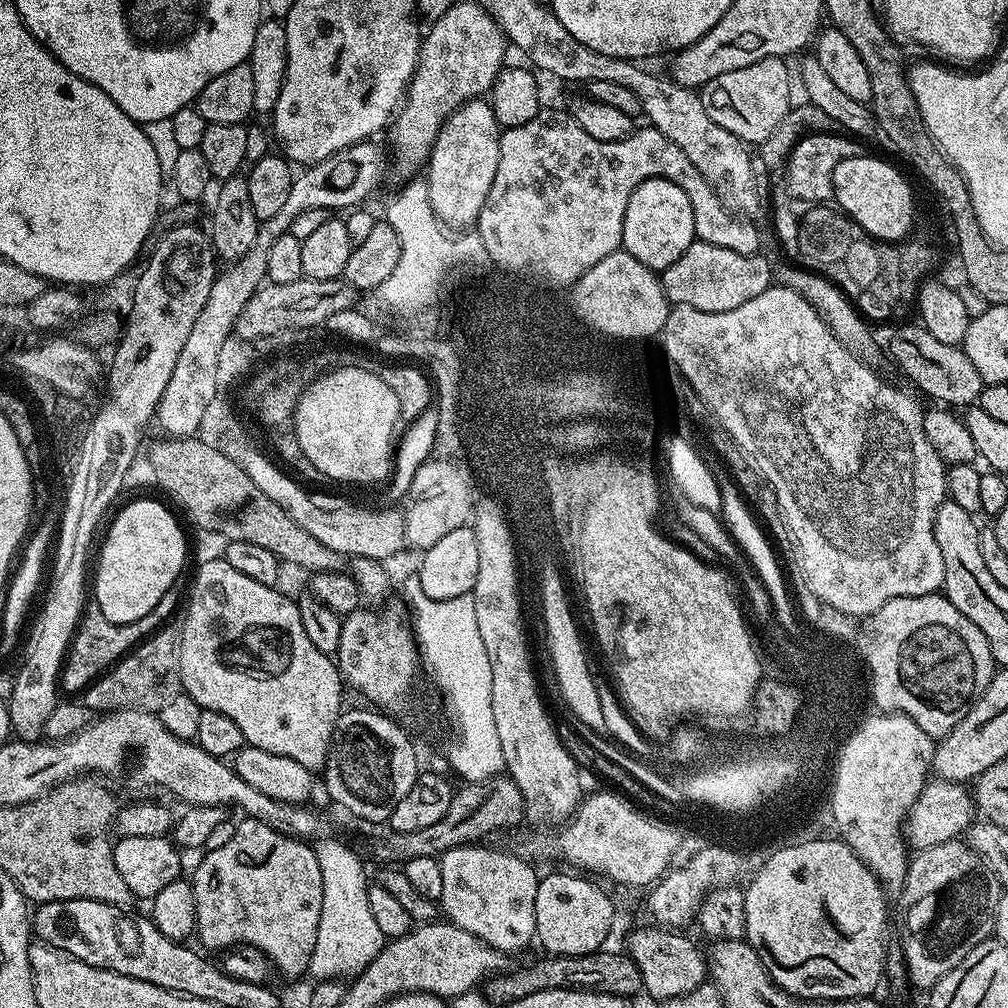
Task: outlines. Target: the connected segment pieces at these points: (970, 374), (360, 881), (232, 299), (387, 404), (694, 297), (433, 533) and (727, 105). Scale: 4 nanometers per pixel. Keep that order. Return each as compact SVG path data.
M919 322L908 323L901 323L897 327L901 328L892 340L892 356L896 359L897 366L908 375L907 383L917 393L925 392L932 402L940 406L975 405L985 382L978 370L974 370L974 362L966 358L963 347L934 338L934 334L930 334L930 330L926 330Z
M332 838L324 839L314 844L322 870L322 918L318 918L318 942L314 942L314 958L310 958L308 972L316 975L317 981L340 980L363 972L386 943L370 910L370 880L364 877L359 854Z
M374 140L356 143L318 164L309 165L301 171L302 174L297 173L293 177L289 197L281 209L273 217L259 223L253 246L243 257L231 263L228 270L223 269L217 275L204 309L228 312L228 316L239 318L248 300L267 279L267 255L271 246L274 246L275 239L291 231L294 219L298 218L298 215L312 209L326 209L329 212L342 208L348 210L365 203L364 200L379 186L386 166L388 167L387 149L376 143Z
M340 368L329 371L324 376L317 378L308 388L305 388L296 401L296 433L298 434L298 442L302 446L302 454L306 454L306 458L310 458L310 462L314 462L314 466L318 466L318 470L322 470L322 474L329 481L341 480L344 484L376 484L379 480L381 482L387 481L394 463L394 438L392 440L392 435L396 432L396 424L400 423L400 404L397 395L378 374L372 373L370 370Z
M695 239L686 254L682 254L678 262L663 269L659 278L669 305L681 304L694 306L694 310L725 312L738 310L738 306L750 302L750 298L758 298L762 290L773 287L774 268L773 265L768 265L764 254L747 256Z
M428 459L424 465L418 468L410 485L410 490L402 504L402 515L404 518L404 542L410 549L420 548L427 550L434 546L434 542L439 542L450 534L450 530L458 530L469 523L468 515L472 512L472 484L468 481L468 476L456 464L451 464L448 460Z
M771 56L762 58L750 66L742 66L742 70L730 70L730 74L718 74L718 78L710 78L710 82L706 82L703 88L699 89L700 101L706 114L710 114L710 119L718 122L722 130L730 130L730 134L734 134L749 146L758 146L766 142L766 138L770 138L770 133L778 126L778 122L782 122L782 118L786 118L788 109L794 104L794 99L792 100L794 76L793 73L792 76L788 73L788 68L784 64L787 63L781 57Z

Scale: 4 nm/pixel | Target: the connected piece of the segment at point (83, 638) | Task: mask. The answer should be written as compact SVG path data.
M173 586L170 590L166 590L166 594L162 594L162 598L158 602L158 606L154 606L154 610L150 610L150 614L146 614L142 618L138 618L138 622L130 622L129 624L115 624L110 622L102 610L95 606L85 607L84 615L80 617L80 625L76 627L76 633L72 635L72 642L68 646L68 654L64 657L63 665L60 669L59 687L64 688L68 692L83 693L84 689L92 683L93 680L104 675L117 660L127 656L137 644L148 639L153 632L157 631L165 622L173 619L172 611L182 604L182 596L180 600L179 587Z

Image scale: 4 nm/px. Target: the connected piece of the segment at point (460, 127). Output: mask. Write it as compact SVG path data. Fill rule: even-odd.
M477 98L475 100L467 100L461 108L455 108L450 114L450 118L445 120L444 125L440 128L438 138L432 147L432 157L428 160L426 165L426 181L430 194L430 206L434 208L434 212L444 224L459 230L468 230L479 221L480 211L484 205L486 194L490 194L490 186L494 182L494 174L498 171L498 154L500 153L500 133L502 131L501 125L496 123L496 115L492 109L491 103L487 99Z

